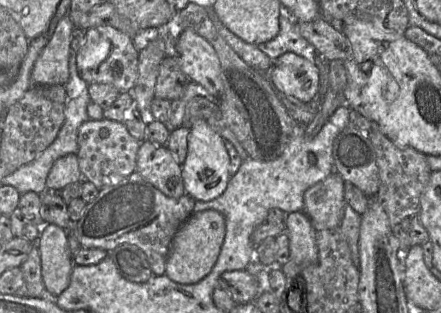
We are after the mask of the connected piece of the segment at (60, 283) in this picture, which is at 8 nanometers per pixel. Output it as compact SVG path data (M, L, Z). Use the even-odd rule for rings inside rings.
M45 223L37 241L42 278L46 290L59 296L70 284L74 260L68 244L68 230Z

